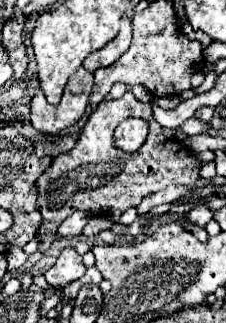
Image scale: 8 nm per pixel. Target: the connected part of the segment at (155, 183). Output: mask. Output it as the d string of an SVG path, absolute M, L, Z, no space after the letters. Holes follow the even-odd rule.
M125 92L115 100L101 100L99 106L87 118L79 140L73 150L59 154L51 166L41 174L39 186L39 210L43 214L41 246L39 250L47 250L55 240L57 226L75 210L85 210L91 214L105 214L109 208L117 208L125 212L131 206L139 206L141 200L157 190L163 190L171 184L193 184L199 174L197 166L201 164L191 152L189 154L173 154L173 146L167 146L169 140L157 132L161 130L155 120L151 120L151 104L139 102L133 92ZM125 118L145 118L151 122L151 130L147 136L147 148L139 148L135 154L127 154L113 146L113 130Z

